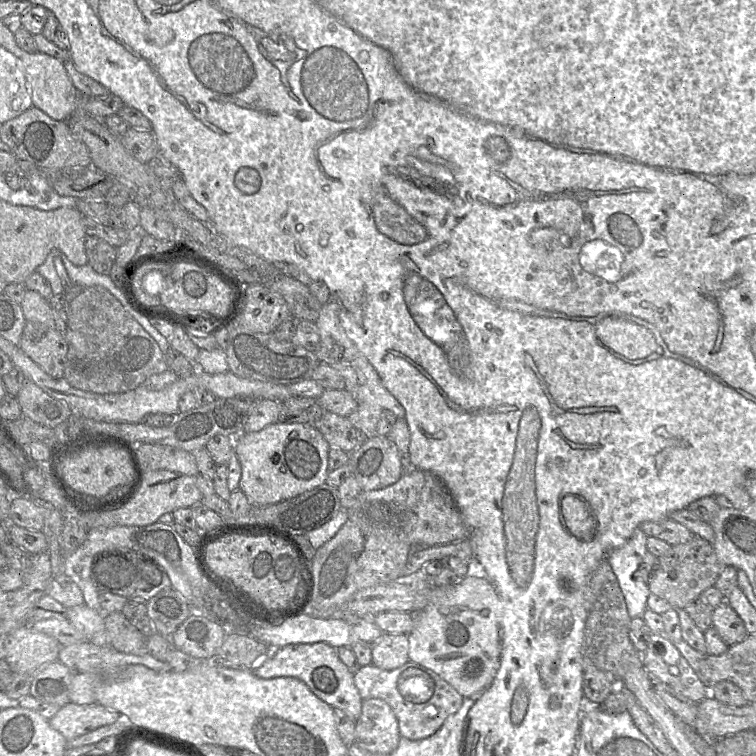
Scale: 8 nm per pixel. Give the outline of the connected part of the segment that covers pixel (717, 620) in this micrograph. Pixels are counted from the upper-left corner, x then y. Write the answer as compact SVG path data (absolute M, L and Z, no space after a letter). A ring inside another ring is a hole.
M727 602L714 608L712 626L728 646L743 641L748 635L743 620Z

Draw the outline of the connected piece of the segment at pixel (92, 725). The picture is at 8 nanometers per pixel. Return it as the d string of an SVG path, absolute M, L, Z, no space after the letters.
M68 703L49 719L49 724L69 741L100 727L113 724L120 717L117 711L98 703L86 705Z

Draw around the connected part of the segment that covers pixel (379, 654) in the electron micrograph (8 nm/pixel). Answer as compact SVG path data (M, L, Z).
M407 634L383 635L371 643L372 665L383 670L394 670L409 662Z

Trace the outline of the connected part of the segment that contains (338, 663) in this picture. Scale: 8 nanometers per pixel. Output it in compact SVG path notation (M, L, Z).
M326 643L267 646L267 653L252 671L255 676L263 679L297 678L318 698L333 708L341 709L351 720L356 721L361 714L363 698L354 683L354 672L340 660L337 649Z

